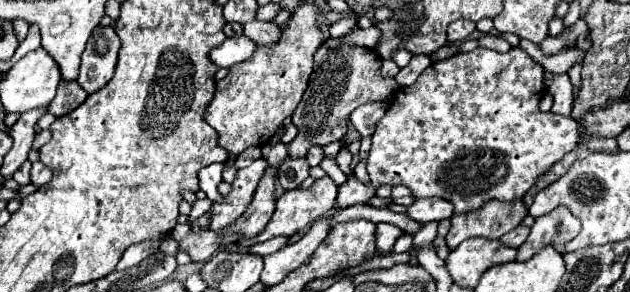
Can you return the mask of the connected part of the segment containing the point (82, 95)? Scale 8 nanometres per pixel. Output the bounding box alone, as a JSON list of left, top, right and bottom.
[49,81,87,117]

